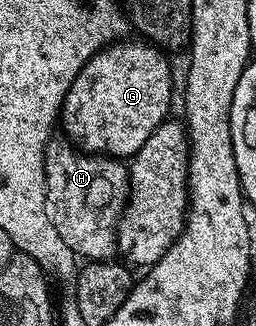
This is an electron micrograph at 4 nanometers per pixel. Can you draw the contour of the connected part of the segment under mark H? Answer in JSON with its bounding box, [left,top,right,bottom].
[45,137,129,262]

